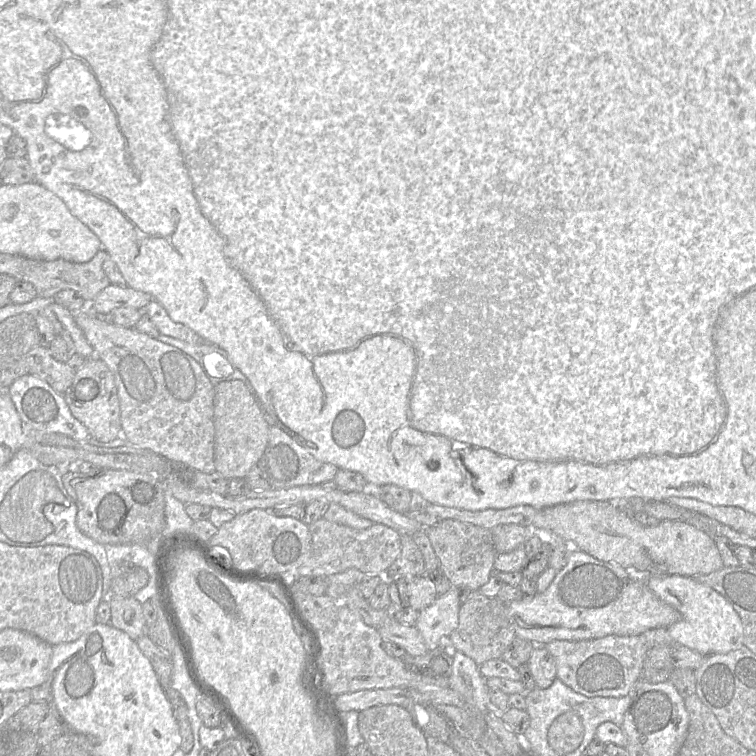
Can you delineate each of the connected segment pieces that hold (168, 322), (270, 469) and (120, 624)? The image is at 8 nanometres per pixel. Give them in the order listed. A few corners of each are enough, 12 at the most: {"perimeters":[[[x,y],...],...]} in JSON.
{"perimeters":[[[155,299],[144,313],[162,335],[191,344],[206,342],[189,327],[173,321]],[[277,425],[257,463],[271,489],[332,482],[316,459]],[[108,596],[110,625],[136,641],[146,635],[142,605]]]}

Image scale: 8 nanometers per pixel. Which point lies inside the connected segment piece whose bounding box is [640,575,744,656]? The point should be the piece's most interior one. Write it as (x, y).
(709, 625)

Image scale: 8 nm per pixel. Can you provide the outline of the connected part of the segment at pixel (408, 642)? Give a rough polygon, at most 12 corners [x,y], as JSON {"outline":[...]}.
{"outline":[[390,620],[378,629],[410,656],[429,652],[416,626]]}

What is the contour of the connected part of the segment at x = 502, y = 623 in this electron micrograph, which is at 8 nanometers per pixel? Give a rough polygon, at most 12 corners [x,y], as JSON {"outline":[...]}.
{"outline":[[476,590],[449,637],[480,666],[516,635],[506,604]]}

